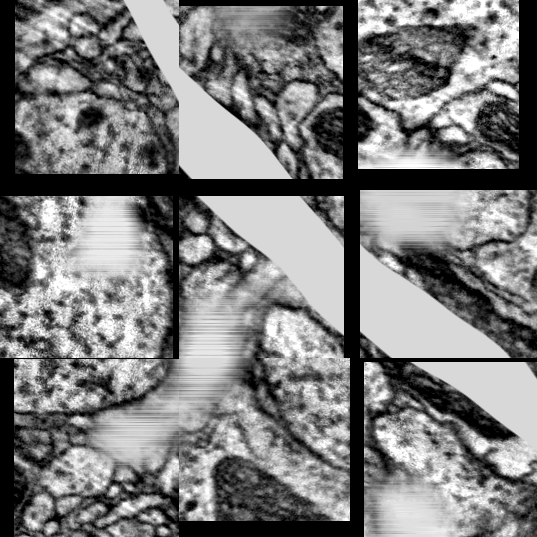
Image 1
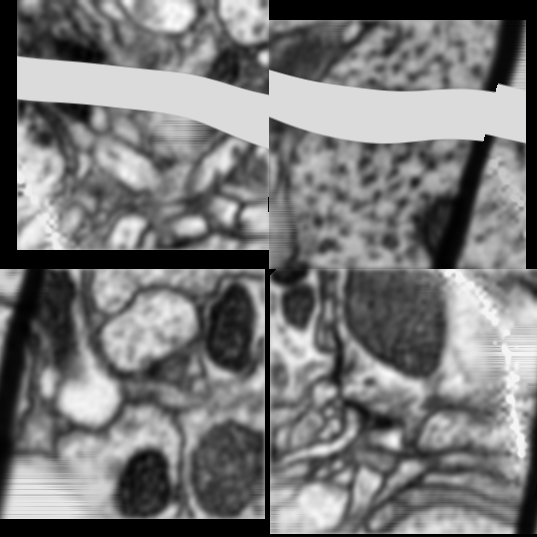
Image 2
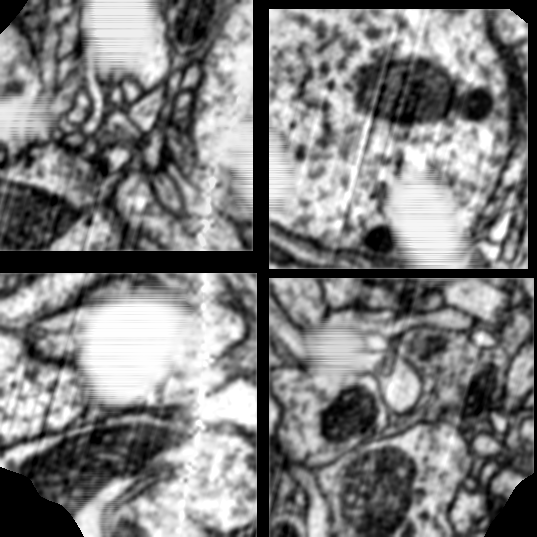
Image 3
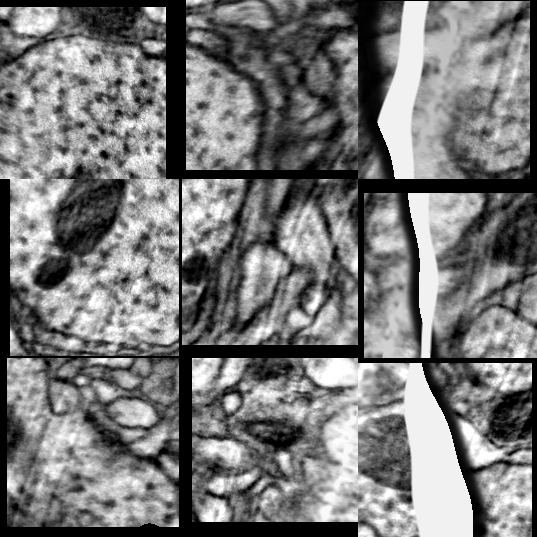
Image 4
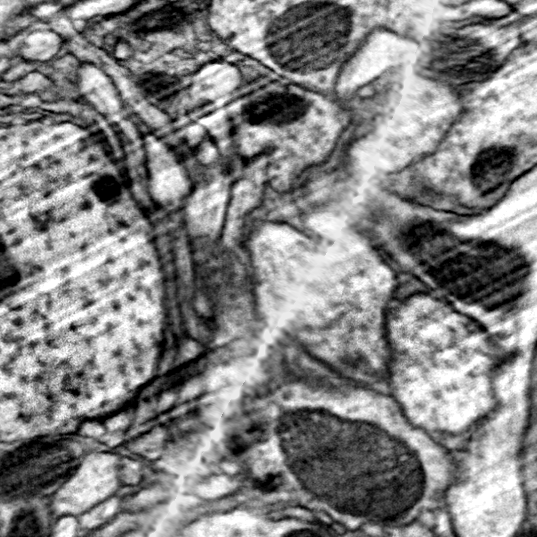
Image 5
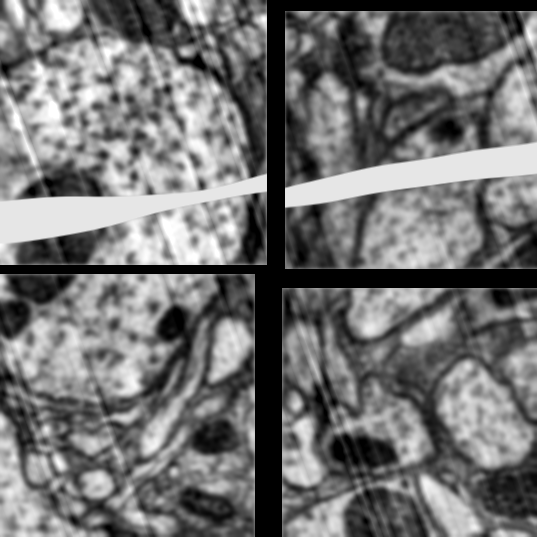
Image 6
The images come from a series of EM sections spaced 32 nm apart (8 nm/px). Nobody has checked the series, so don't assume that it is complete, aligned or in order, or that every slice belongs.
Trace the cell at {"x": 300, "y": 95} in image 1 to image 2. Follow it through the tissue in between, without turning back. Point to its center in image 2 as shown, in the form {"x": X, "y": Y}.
{"x": 170, "y": 17}

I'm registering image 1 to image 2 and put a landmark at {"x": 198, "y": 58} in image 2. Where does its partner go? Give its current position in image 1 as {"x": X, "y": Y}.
{"x": 280, "y": 53}

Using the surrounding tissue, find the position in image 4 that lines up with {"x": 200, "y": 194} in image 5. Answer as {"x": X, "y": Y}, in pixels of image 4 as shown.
{"x": 300, "y": 259}

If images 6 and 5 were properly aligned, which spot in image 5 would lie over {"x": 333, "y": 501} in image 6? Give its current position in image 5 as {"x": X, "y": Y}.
{"x": 253, "y": 53}

